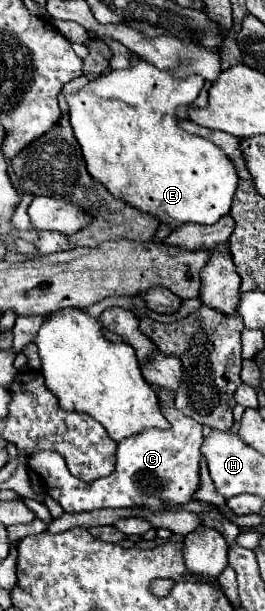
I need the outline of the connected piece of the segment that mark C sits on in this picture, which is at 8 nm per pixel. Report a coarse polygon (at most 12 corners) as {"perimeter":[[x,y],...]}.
{"perimeter":[[159,386],[171,428],[121,440],[91,484],[57,452],[29,468],[67,514],[171,510],[201,486],[203,426]]}

